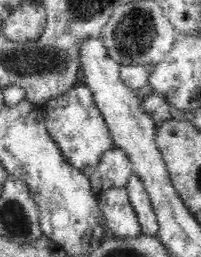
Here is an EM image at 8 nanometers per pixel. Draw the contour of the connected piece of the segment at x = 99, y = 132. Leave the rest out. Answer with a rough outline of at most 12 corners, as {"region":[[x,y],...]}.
{"region":[[93,91],[44,103],[49,134],[91,176],[116,146]]}

